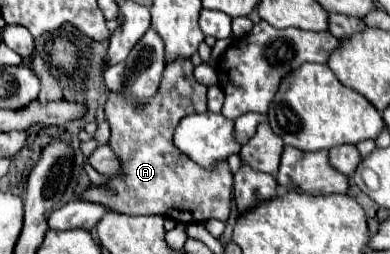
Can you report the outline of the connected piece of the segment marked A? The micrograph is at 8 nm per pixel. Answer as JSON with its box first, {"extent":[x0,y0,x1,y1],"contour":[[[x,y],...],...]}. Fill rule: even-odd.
{"extent":[84,59,232,223],"contour":[[[176,59],[174,63],[166,63],[160,87],[158,87],[156,95],[146,99],[146,103],[138,103],[138,101],[134,101],[128,95],[122,95],[118,91],[112,91],[108,95],[106,107],[104,107],[106,119],[110,121],[110,129],[112,129],[108,143],[116,151],[116,155],[120,157],[120,163],[122,163],[122,175],[120,177],[122,179],[108,179],[110,187],[116,191],[114,197],[92,185],[84,193],[86,201],[104,203],[104,205],[116,209],[118,213],[162,215],[162,217],[174,219],[176,223],[204,223],[208,219],[228,221],[228,217],[230,217],[230,193],[232,193],[232,173],[228,169],[228,162],[218,161],[212,171],[204,171],[192,159],[188,159],[180,151],[176,151],[176,145],[172,143],[172,135],[174,135],[174,129],[180,123],[180,119],[184,119],[186,115],[206,111],[206,87],[194,79],[192,69],[194,69],[194,65],[190,63],[190,59]]]}

